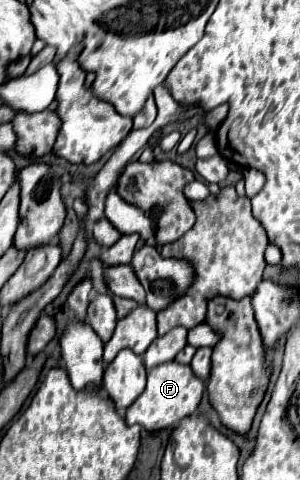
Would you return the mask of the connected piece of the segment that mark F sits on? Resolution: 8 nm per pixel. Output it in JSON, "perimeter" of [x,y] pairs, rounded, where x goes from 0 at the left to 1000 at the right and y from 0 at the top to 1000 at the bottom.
{"perimeter":[[[587,752],[527,760],[520,769],[493,777],[493,802],[480,819],[427,848],[420,881],[473,885],[487,898],[527,898],[527,894],[573,890],[580,881],[640,865],[660,852],[673,823],[680,823],[680,794],[647,781],[633,760],[607,760]]]}

